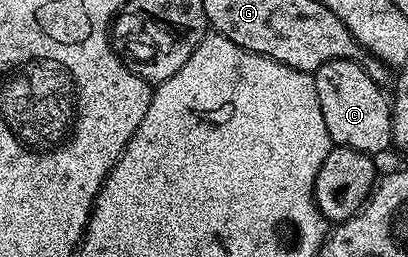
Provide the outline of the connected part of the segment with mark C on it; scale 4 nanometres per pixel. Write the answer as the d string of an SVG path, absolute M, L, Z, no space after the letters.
M354 58L329 60L313 73L321 116L334 145L372 156L391 146L391 103L388 95L383 95L384 87L371 79L362 64Z

